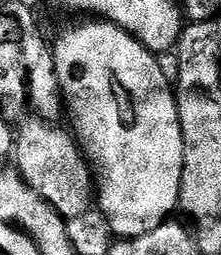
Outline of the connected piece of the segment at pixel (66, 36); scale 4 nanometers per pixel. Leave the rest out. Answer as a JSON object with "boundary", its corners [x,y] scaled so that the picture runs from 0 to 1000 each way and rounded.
{"boundary":[[[357,78],[344,102],[285,118],[267,153],[244,153],[249,200],[249,294],[267,318],[267,345],[285,357],[290,404],[321,431],[321,478],[335,537],[348,545],[421,686],[421,745],[439,765],[439,816],[493,863],[493,894],[520,914],[525,937],[615,933],[656,925],[656,910],[692,910],[738,871],[796,835],[810,800],[810,741],[819,737],[819,690],[828,686],[828,537],[819,533],[819,486],[810,443],[792,404],[792,357],[778,325],[756,322],[756,290],[719,263],[724,231],[620,161],[584,125],[566,125],[543,102],[520,102],[480,78]]]}

